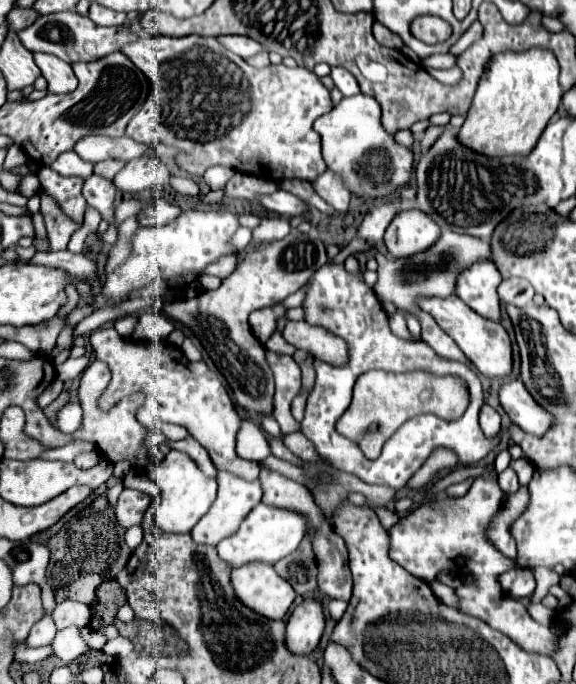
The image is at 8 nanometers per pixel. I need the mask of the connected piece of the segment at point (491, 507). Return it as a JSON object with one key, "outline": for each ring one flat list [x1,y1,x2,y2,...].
{"outline":[[488,473,474,481,464,497,434,497,422,503,410,515,402,517,390,527,390,557,402,565,408,573,432,581,440,571,450,571,454,575,472,575,472,583,462,583,456,589,460,597,460,611,486,621,492,629,506,633,524,651,552,655,558,651,558,635,548,627,536,623,522,601,506,595,498,583,498,577,516,567,514,559,502,555,486,537,486,531,500,511,502,491,496,483,496,473]]}

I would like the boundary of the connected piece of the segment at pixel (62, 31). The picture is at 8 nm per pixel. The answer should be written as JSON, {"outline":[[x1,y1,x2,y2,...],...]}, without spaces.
{"outline":[[66,11,66,13,50,13,50,15,40,15,34,25,22,29,18,33,22,45,36,53,36,51,44,51,44,53,52,53,60,59,66,59,68,63,76,63,76,61,96,61,102,59,104,55,110,55,114,51,120,51,126,43,138,39,134,33,126,31,124,27,100,27,96,23,92,23,90,17,82,17,78,13]]}

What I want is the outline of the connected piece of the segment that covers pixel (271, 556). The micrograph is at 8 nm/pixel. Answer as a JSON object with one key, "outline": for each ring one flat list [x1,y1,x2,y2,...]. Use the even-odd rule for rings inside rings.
{"outline":[[258,503,248,517,240,523,238,531,226,539,222,539,216,549,222,559,226,559,232,567,240,567,248,561,268,561,276,563,278,559,290,555,296,551,300,541,304,539,308,531,308,519,300,511,284,511,278,507,266,507,264,503]]}

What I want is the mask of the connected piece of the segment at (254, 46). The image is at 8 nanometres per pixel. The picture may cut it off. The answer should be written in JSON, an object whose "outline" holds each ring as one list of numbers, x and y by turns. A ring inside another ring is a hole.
{"outline":[[224,35,224,37,218,37,218,41,230,51,234,51,236,55,240,55,242,59,248,59,262,51,262,45,258,41,250,37,242,37,242,35]]}

